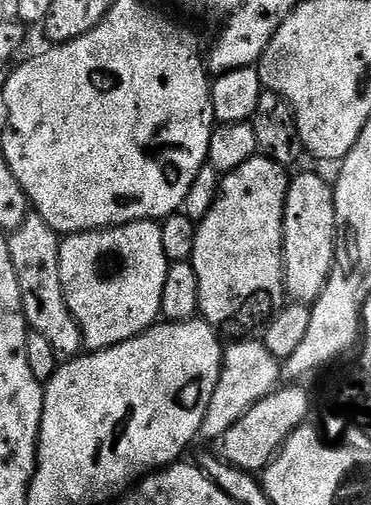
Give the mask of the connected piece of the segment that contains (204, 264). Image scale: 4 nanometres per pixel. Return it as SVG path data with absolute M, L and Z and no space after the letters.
M260 153L251 161L243 161L239 169L228 172L222 178L215 205L211 205L207 217L197 223L191 262L195 277L199 277L199 315L222 336L252 336L268 325L274 315L286 306L283 217L291 175L285 171L288 170L282 164Z

